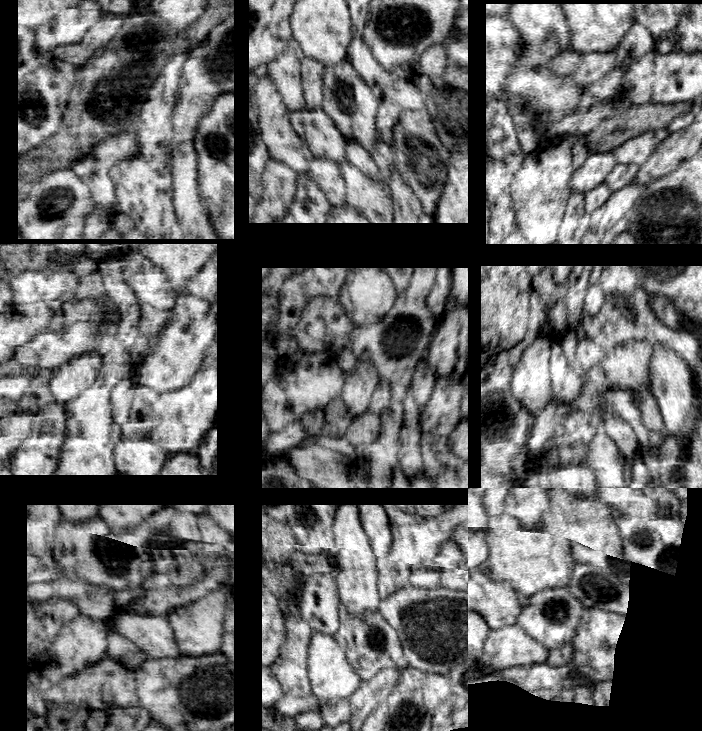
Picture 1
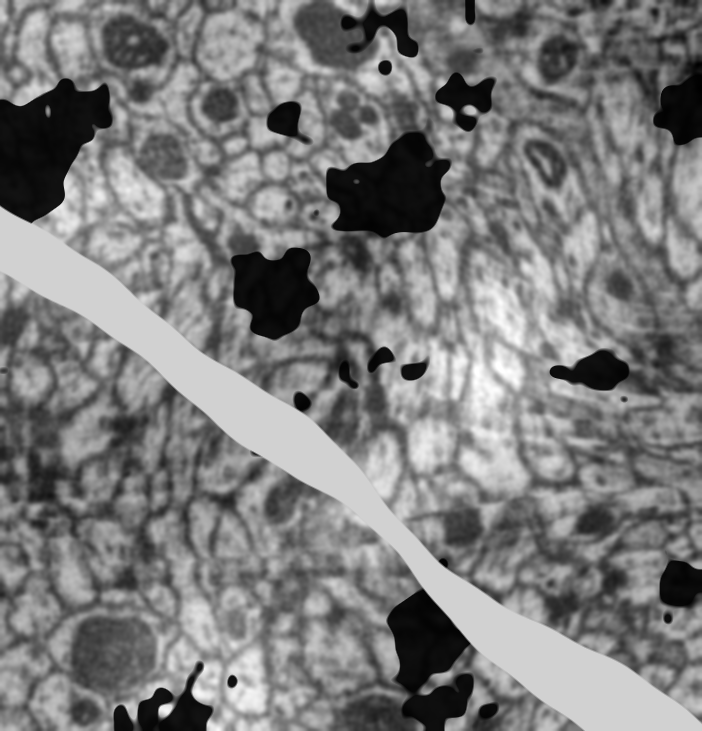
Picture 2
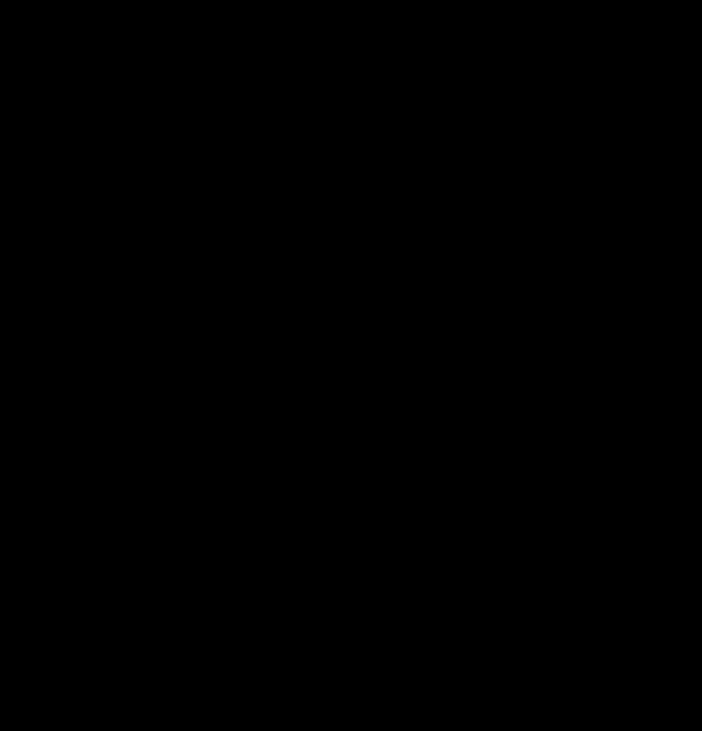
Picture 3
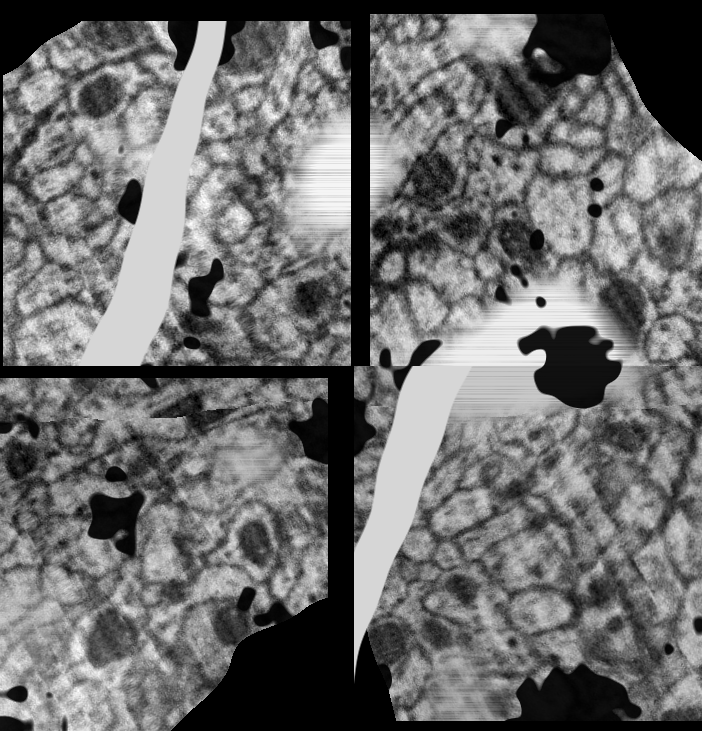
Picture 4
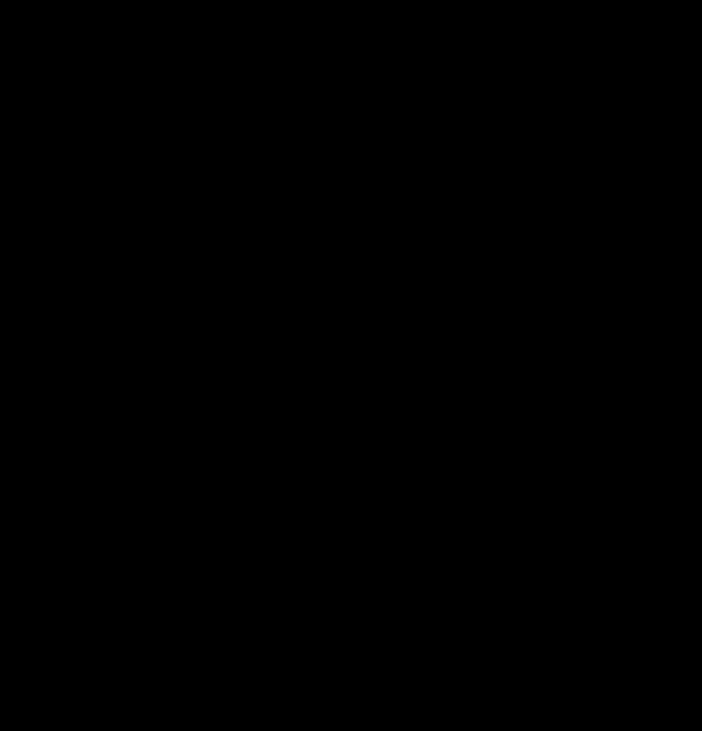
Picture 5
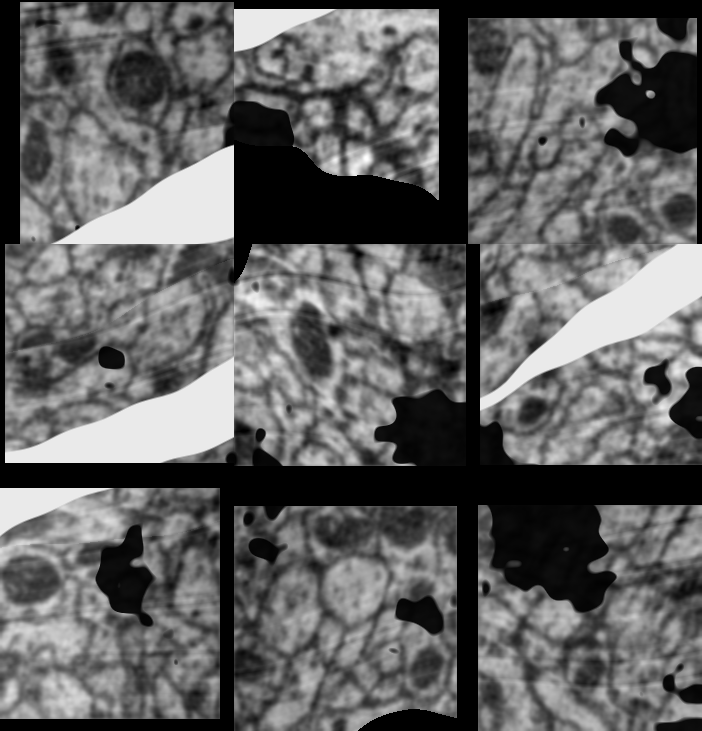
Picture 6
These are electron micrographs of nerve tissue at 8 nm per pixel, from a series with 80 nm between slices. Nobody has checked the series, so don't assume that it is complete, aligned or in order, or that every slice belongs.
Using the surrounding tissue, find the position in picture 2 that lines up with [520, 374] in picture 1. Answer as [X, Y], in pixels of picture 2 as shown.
[37, 379]

